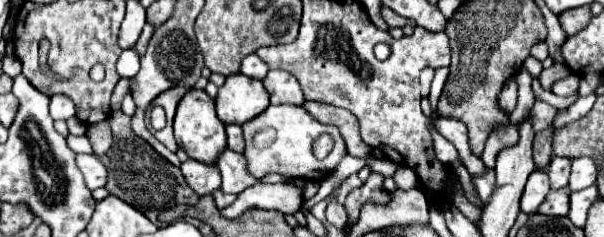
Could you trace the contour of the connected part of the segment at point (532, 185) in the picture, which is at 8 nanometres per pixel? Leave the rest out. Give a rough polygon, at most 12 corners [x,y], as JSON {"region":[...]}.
{"region":[[532,171],[520,209],[532,215],[550,191],[548,173]]}

